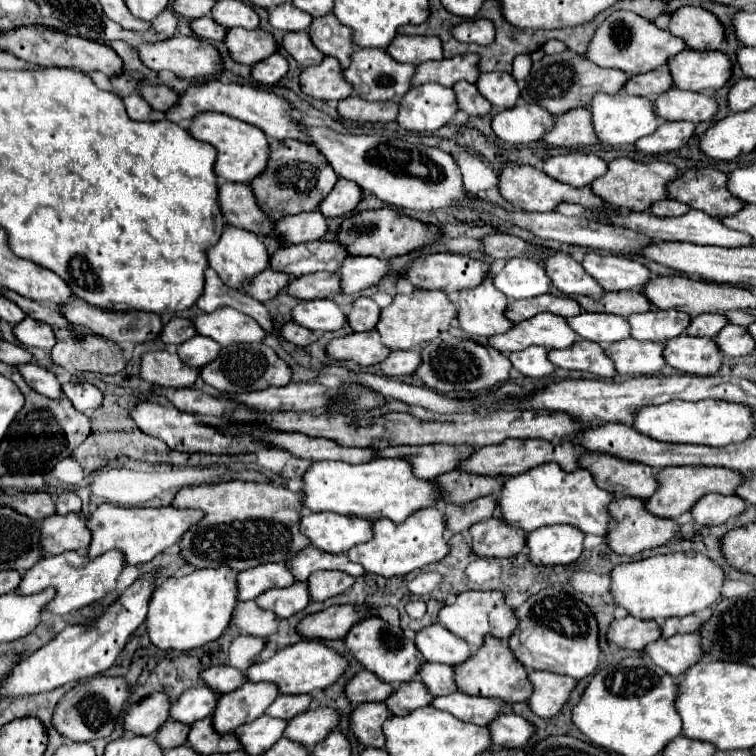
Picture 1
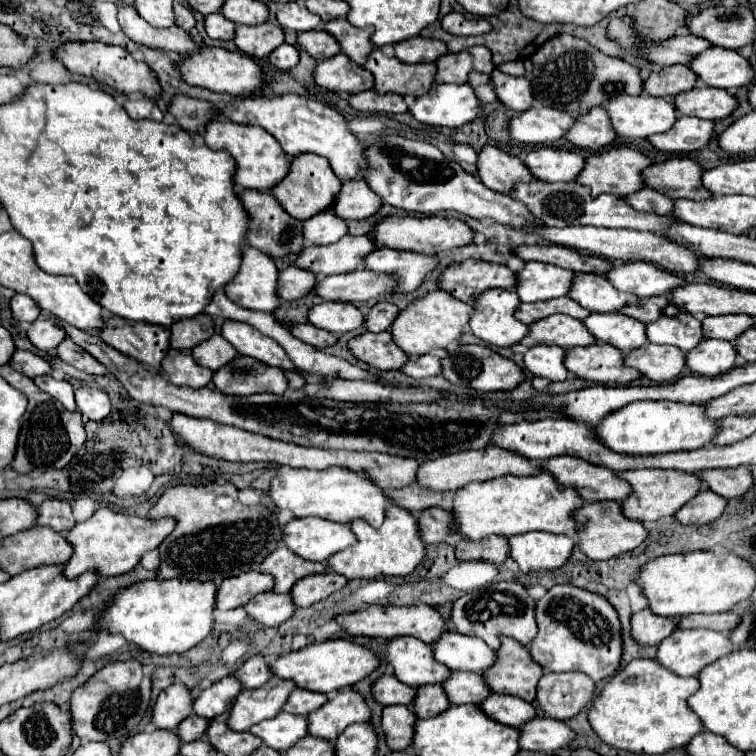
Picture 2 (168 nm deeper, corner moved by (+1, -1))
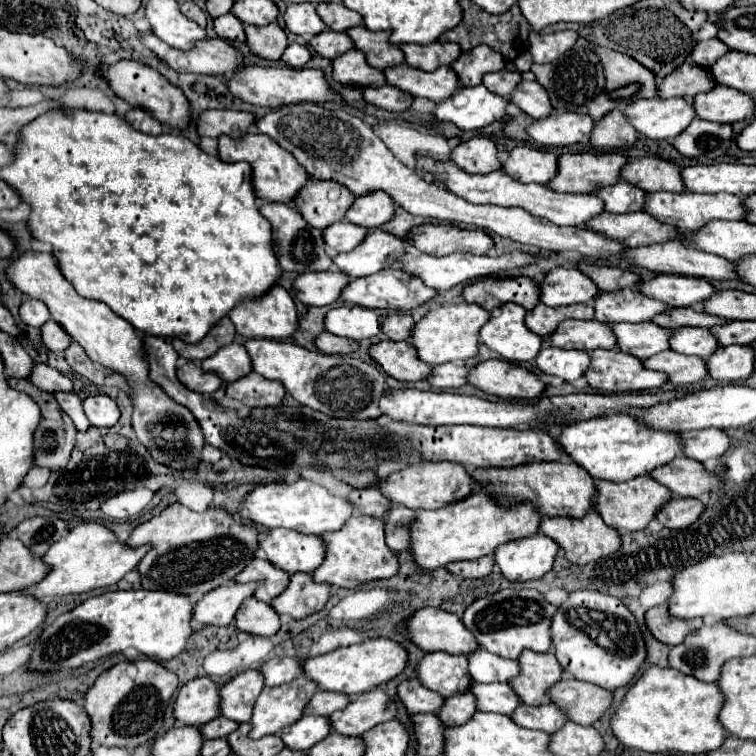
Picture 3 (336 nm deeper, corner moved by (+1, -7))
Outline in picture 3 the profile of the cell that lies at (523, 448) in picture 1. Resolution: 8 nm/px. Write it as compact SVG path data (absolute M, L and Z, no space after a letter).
M443 461L443 463L415 463L415 465L401 469L401 471L393 471L389 477L385 477L377 485L377 489L391 503L401 503L413 511L417 511L417 509L441 509L449 503L461 501L467 495L479 491L477 483L473 481L473 477L469 475L469 471L463 465L447 463L447 461Z

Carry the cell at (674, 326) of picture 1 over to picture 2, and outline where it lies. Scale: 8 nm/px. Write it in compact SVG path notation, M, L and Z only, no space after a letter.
M681 311L675 317L659 317L645 327L649 343L675 345L681 351L691 351L701 339L701 323L691 313Z

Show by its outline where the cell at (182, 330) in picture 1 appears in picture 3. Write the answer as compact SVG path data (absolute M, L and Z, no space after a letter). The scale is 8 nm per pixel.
M225 317L209 331L209 335L203 341L189 345L189 343L183 343L181 339L173 339L173 347L179 353L179 357L199 363L199 361L215 355L221 347L231 345L233 339L235 339L235 327L231 323L231 319Z

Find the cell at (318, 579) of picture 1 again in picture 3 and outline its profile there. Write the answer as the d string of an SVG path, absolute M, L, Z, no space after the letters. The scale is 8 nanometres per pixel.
M293 573L285 591L271 601L271 607L275 607L279 615L289 615L291 619L303 619L311 613L321 611L327 599L329 599L329 585L315 583L309 573Z

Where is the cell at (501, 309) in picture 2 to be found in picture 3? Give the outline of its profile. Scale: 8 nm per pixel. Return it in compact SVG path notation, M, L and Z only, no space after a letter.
M505 303L493 311L491 319L481 327L481 341L507 361L533 361L541 351L543 339L523 325L525 313L527 309L517 307L515 303Z

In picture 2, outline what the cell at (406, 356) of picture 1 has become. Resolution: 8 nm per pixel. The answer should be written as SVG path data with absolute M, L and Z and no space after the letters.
M425 353L423 357L415 357L409 359L401 369L401 373L413 377L413 379L421 379L421 377L431 377L431 375L439 375L441 373L441 365L439 365L439 357Z

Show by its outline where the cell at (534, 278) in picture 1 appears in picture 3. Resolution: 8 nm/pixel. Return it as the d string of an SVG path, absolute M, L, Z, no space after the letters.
M557 267L545 275L541 283L541 303L549 307L589 303L599 295L597 285L577 267Z

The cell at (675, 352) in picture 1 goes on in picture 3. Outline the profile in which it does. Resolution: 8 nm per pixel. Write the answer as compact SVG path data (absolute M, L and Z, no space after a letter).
M749 345L719 347L709 359L709 375L717 381L745 381L755 369L755 353Z

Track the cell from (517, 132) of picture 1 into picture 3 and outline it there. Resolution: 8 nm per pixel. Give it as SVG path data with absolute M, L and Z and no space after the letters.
M554 109L549 117L535 121L527 133L543 147L567 147L589 137L593 125L595 121L589 115Z

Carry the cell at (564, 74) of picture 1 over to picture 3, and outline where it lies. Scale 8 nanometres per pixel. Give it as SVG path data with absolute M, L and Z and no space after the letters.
M579 37L563 57L545 65L535 63L531 71L537 75L537 81L549 91L555 111L585 113L597 121L613 109L625 109L629 103L641 97L657 95L655 75L647 67L641 67L641 63L629 55L593 45L583 37Z

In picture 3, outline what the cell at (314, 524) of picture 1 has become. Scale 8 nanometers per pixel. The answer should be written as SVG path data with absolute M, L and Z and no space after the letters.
M285 529L269 531L267 537L259 541L259 547L265 551L269 563L287 573L311 573L325 557L325 543L317 535L303 535Z

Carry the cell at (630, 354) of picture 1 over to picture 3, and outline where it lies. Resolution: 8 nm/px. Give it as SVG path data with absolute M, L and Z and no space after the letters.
M663 351L643 361L647 369L663 371L673 385L695 385L707 377L707 363L701 357L681 355L677 351Z

